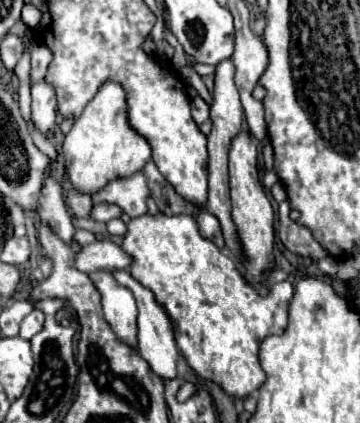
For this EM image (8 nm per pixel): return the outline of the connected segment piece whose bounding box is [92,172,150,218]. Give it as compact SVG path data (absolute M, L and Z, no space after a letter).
M136 172L130 178L120 178L110 182L104 190L92 196L94 204L112 202L118 204L130 218L138 218L140 214L148 214L148 198L150 188L144 172Z

